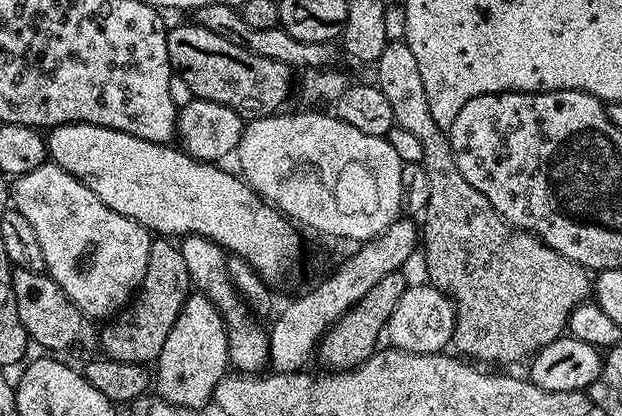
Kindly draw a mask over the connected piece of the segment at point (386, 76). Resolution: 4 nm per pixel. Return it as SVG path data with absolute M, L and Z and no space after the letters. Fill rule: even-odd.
M388 40L385 51L381 51L381 55L373 62L375 69L374 84L379 86L381 95L385 95L385 100L389 102L389 107L393 110L393 119L398 128L410 131L416 139L421 142L421 155L423 170L429 175L429 203L421 214L421 257L427 260L427 277L426 280L435 288L440 289L455 304L455 330L451 336L451 345L456 354L462 355L467 359L479 361L496 361L499 365L507 365L510 361L523 361L535 356L541 347L545 347L549 343L553 343L559 337L564 336L567 328L567 320L569 315L575 308L588 300L593 293L593 277L584 265L578 265L573 259L569 259L565 255L561 255L557 251L553 251L553 247L549 247L544 241L536 237L533 233L527 233L524 229L519 229L516 225L510 225L503 216L495 210L489 203L489 199L485 199L485 195L481 195L481 191L477 191L477 187L473 187L470 183L465 183L465 179L461 175L461 170L457 168L457 163L453 159L453 147L448 130L437 127L437 123L433 123L433 115L429 115L429 99L425 99L425 86L421 79L421 70L417 68L417 58L413 56L413 51L409 51L406 40Z

